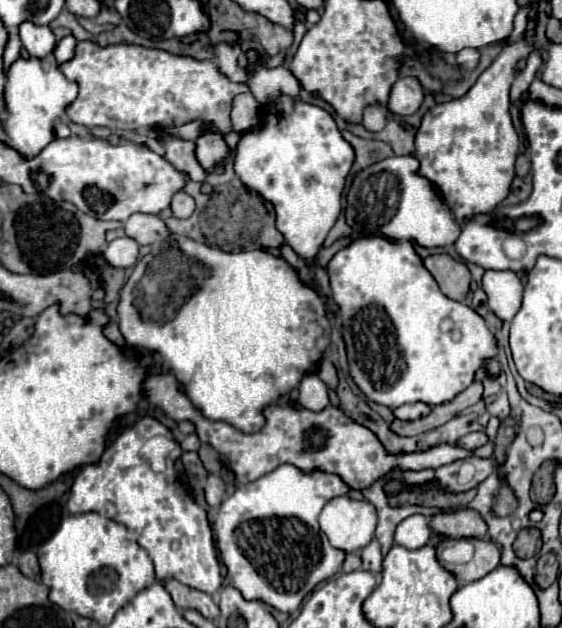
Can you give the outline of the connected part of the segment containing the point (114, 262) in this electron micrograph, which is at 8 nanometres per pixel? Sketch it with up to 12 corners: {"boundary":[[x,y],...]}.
{"boundary":[[131,237],[107,243],[101,253],[105,265],[135,267],[139,245]]}

